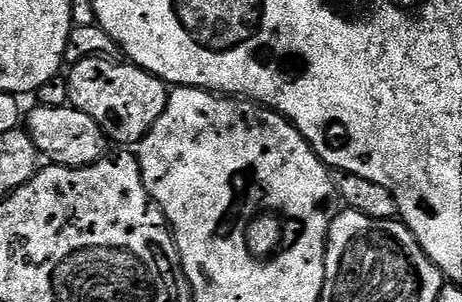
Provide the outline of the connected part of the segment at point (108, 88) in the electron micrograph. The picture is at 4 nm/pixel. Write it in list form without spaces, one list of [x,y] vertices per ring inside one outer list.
[[[83,59],[67,68],[66,78],[69,104],[94,117],[113,144],[139,144],[150,133],[154,121],[162,117],[162,109],[166,109],[169,84],[134,63]]]

